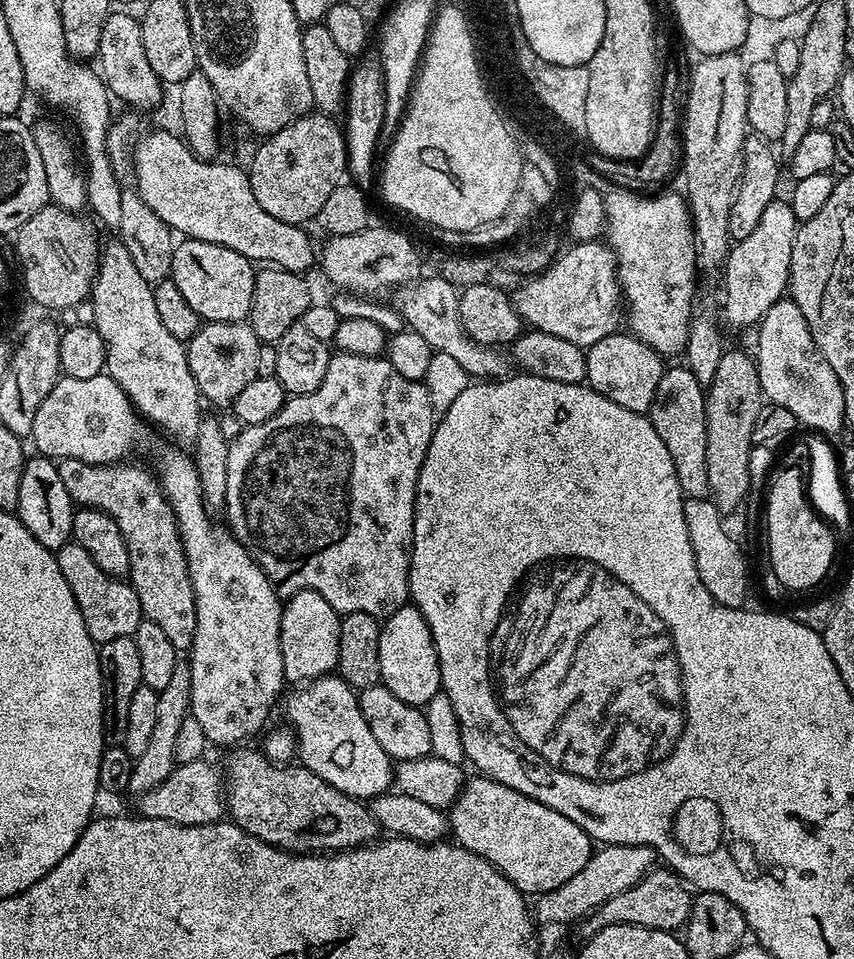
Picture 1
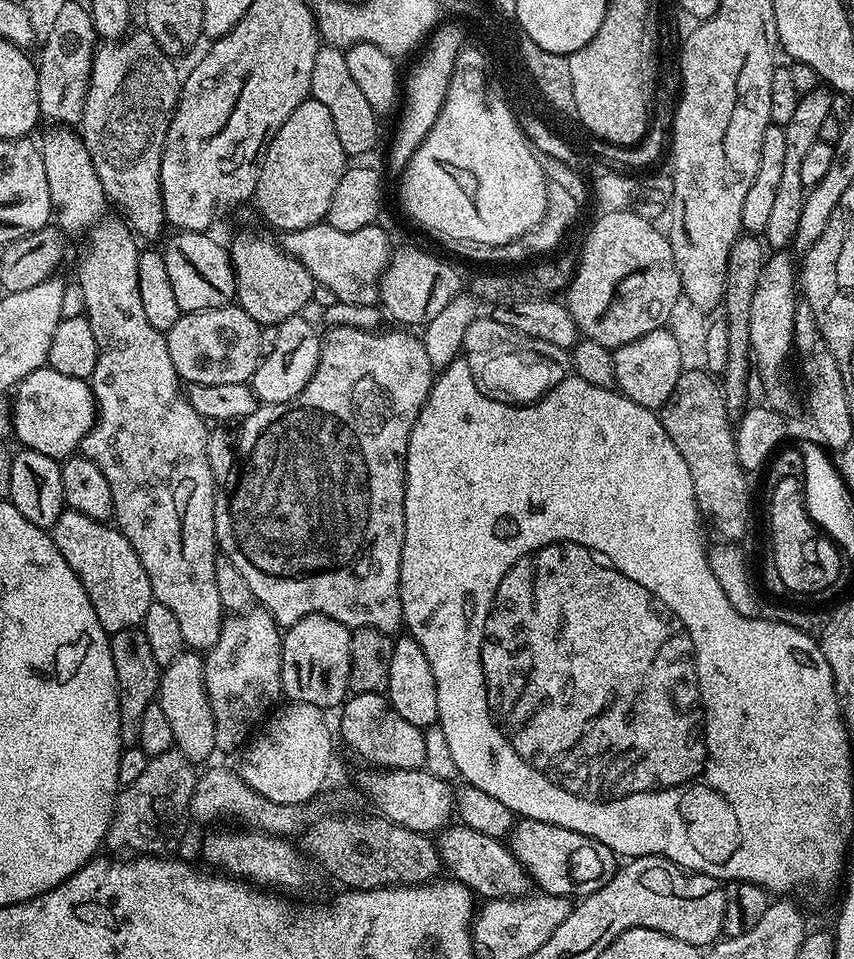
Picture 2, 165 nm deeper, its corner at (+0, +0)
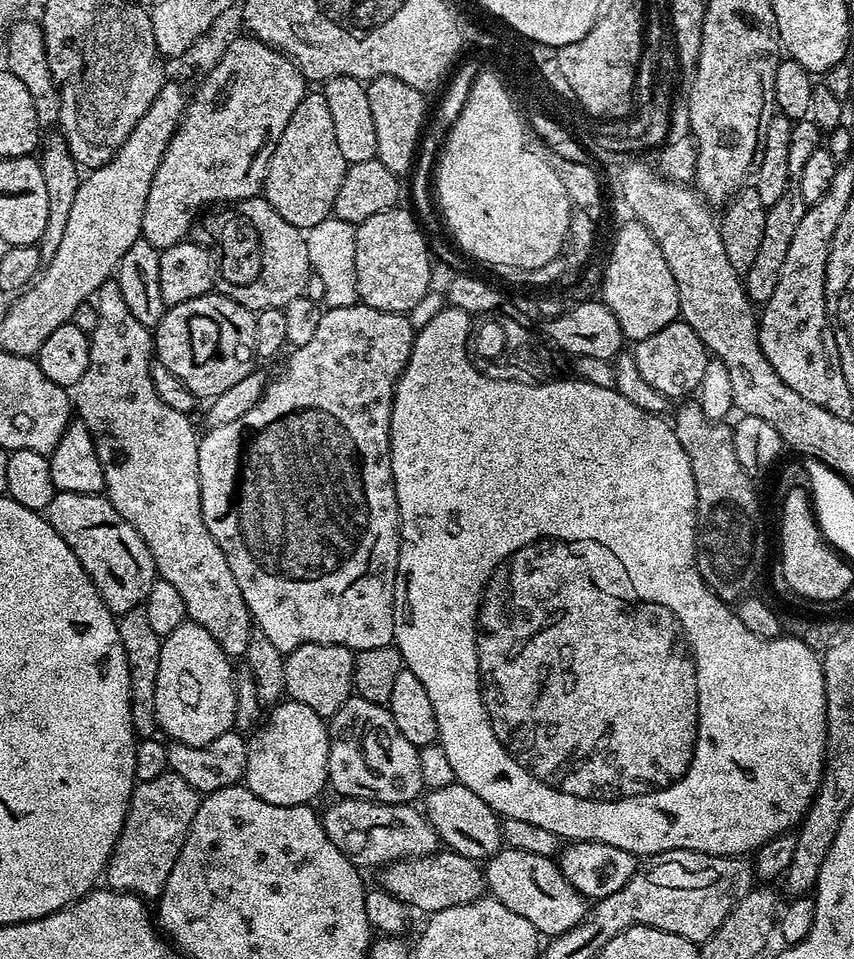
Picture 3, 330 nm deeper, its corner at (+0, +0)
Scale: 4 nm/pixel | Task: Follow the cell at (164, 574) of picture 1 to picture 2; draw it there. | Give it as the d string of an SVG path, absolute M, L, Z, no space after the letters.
M52 126L49 132L41 140L38 140L40 157L46 166L46 182L50 186L50 202L54 209L54 220L61 232L71 234L71 232L88 232L91 228L96 228L88 236L88 245L84 248L84 257L80 260L80 269L76 276L80 279L80 292L84 295L84 308L90 330L94 330L94 338L98 342L98 362L94 366L94 374L90 381L92 386L92 396L96 400L96 422L92 429L82 438L78 449L79 455L90 458L102 470L106 482L110 482L110 494L114 494L114 517L115 527L128 539L130 546L138 554L138 562L142 562L142 570L146 570L146 578L150 578L150 590L155 603L167 606L173 612L174 619L178 621L178 627L182 629L182 638L189 649L197 653L207 653L208 649L218 642L220 626L225 619L226 613L222 606L222 598L218 598L218 582L214 582L214 570L216 569L216 557L218 555L218 545L216 543L216 531L214 530L214 498L216 497L216 485L212 483L212 467L208 461L208 433L202 426L202 418L194 406L190 406L185 389L182 387L180 375L174 370L174 362L170 362L170 350L168 349L168 337L165 333L154 330L150 326L150 321L146 319L146 314L142 310L142 297L138 295L138 258L142 248L138 246L137 237L123 219L108 220L105 224L100 224L100 215L104 212L104 207L109 207L108 196L102 190L102 182L98 178L98 170L94 170L94 162L90 162L90 150L86 150L84 137L79 131L68 126Z

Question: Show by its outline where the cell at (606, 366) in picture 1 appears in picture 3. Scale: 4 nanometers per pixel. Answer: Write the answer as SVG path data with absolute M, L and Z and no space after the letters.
M680 318L673 324L662 326L658 334L650 334L650 338L635 341L634 355L638 374L642 374L643 381L670 398L691 397L699 389L706 364L710 359L710 353L704 347L702 339Z

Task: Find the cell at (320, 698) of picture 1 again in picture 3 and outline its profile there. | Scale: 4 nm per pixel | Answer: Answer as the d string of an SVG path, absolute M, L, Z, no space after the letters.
M459 782L445 788L433 788L427 793L428 821L440 835L440 843L449 852L457 852L477 862L487 861L502 847L502 820L495 810L474 790Z

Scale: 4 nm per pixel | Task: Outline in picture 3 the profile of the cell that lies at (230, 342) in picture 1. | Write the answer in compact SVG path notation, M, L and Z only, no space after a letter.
M209 294L173 304L154 329L154 356L197 398L211 398L230 390L254 370L257 363L254 330L256 317L223 294Z

